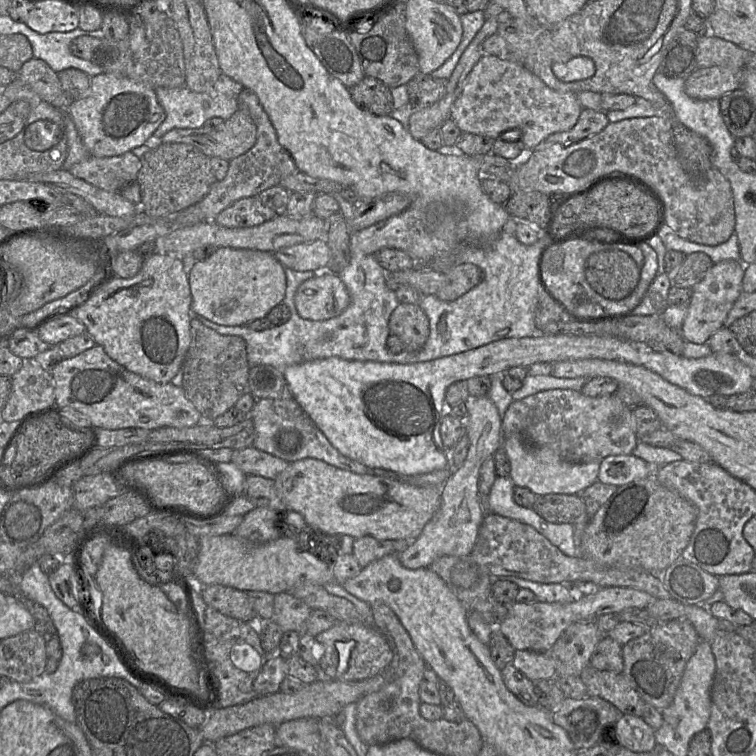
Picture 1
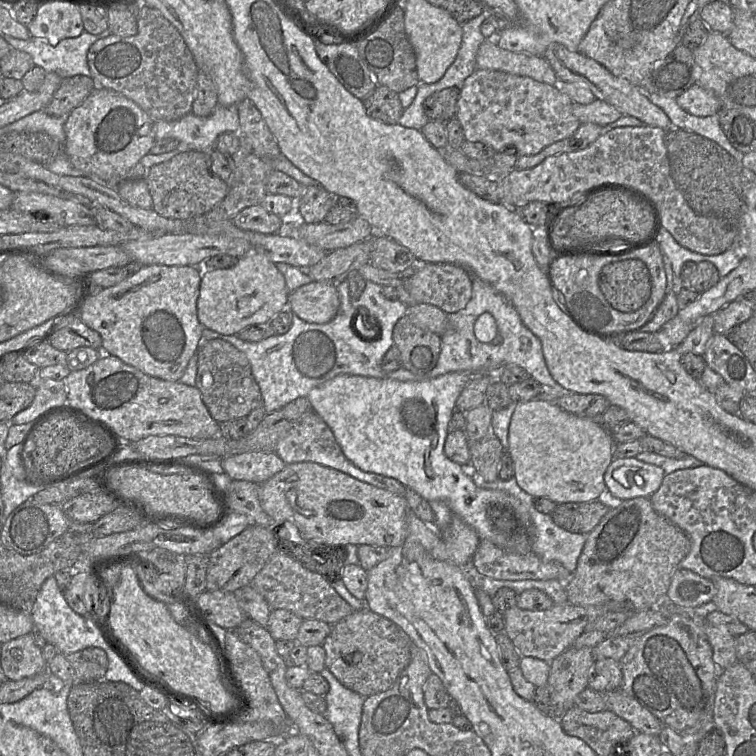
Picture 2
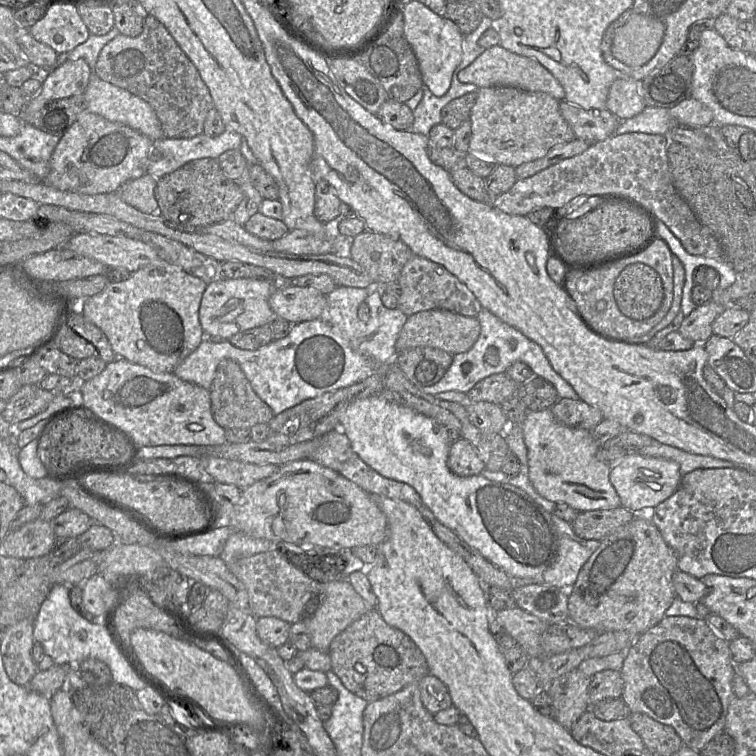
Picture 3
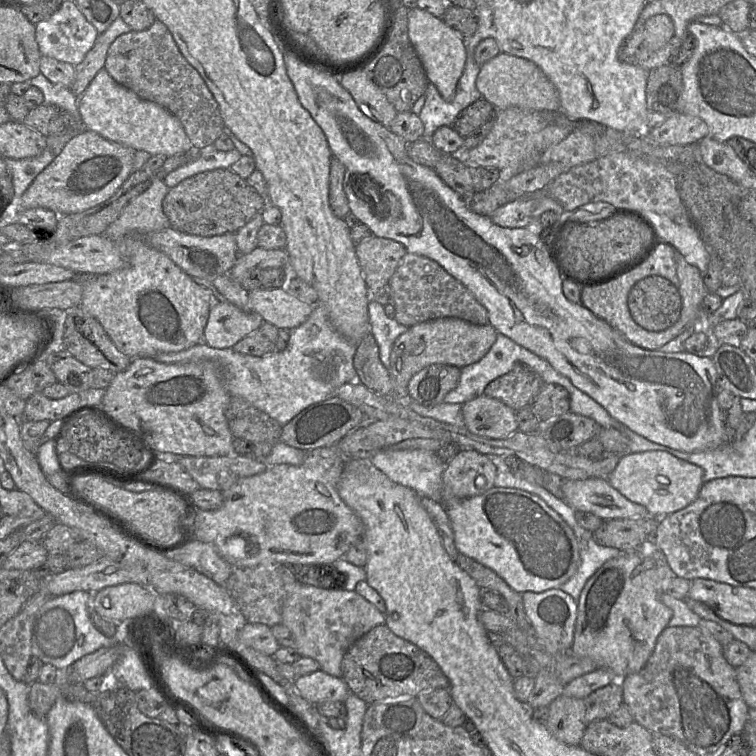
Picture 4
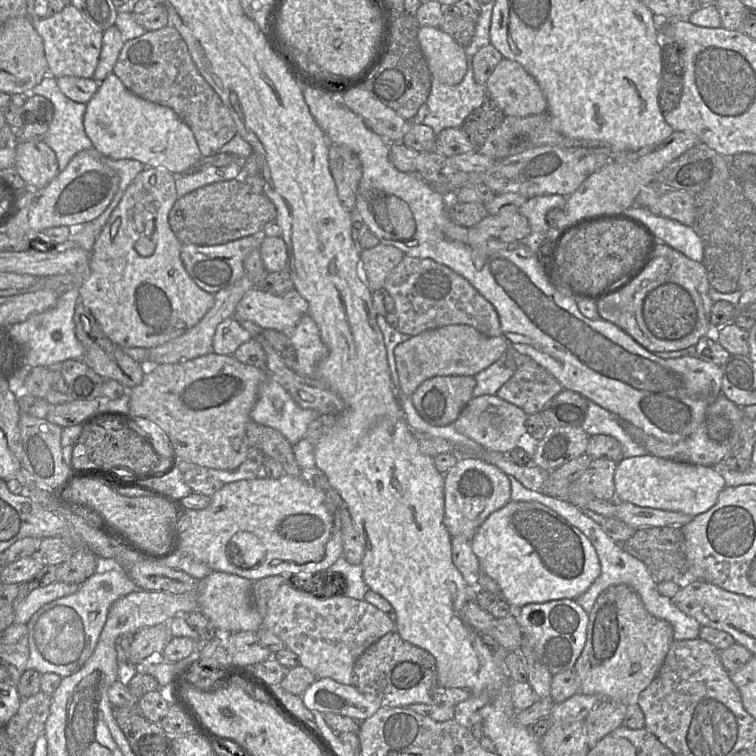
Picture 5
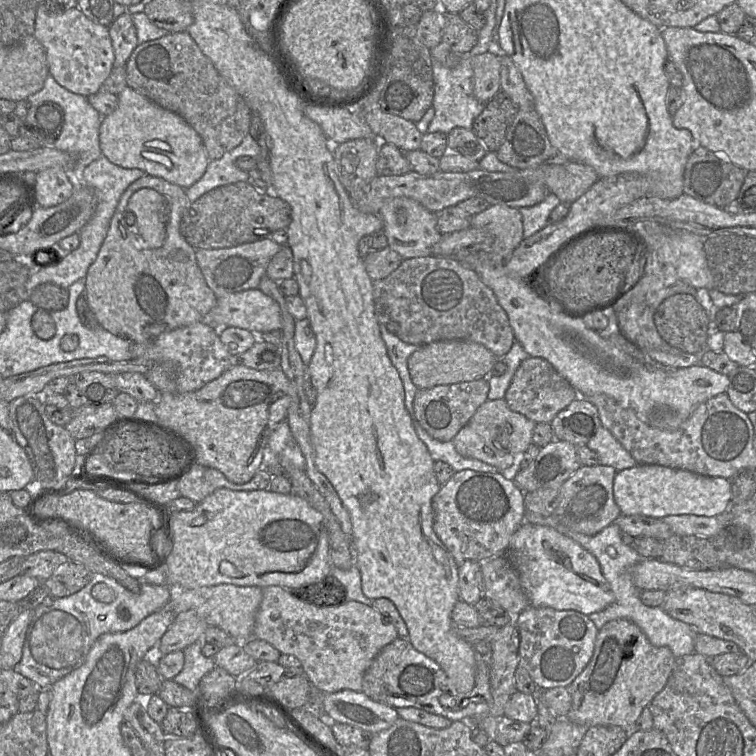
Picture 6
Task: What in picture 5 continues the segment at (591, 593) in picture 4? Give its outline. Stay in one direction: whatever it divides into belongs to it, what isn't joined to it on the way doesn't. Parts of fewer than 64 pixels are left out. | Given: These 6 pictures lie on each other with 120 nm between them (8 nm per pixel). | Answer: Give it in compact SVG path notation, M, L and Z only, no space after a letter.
M624 584L605 589L597 597L588 617L586 643L574 666L580 680L580 692L586 695L597 695L601 699L619 701L626 706L636 704L639 694L657 676L674 641L672 625L651 615L639 595Z

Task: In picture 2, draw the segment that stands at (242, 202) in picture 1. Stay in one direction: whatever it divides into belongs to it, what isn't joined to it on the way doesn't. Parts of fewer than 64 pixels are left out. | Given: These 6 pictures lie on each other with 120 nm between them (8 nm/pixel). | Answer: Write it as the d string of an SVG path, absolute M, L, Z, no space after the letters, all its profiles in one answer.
M261 205L241 210L233 219L234 225L245 231L267 235L283 233L284 222L277 215L266 211Z

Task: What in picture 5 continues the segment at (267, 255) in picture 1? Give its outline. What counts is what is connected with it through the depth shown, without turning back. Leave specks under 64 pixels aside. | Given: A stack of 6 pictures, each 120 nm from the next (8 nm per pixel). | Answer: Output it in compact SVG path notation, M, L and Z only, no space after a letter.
M229 317L216 328L212 343L213 353L226 356L233 355L241 344L251 338L251 333L243 328L235 317Z

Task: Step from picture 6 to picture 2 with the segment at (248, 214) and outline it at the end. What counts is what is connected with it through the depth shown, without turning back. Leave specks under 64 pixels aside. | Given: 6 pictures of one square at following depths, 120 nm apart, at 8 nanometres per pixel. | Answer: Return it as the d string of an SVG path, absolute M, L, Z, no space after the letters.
M181 152L170 160L146 171L145 181L152 197L154 210L168 219L191 219L209 212L227 195L228 185L212 171L209 152Z

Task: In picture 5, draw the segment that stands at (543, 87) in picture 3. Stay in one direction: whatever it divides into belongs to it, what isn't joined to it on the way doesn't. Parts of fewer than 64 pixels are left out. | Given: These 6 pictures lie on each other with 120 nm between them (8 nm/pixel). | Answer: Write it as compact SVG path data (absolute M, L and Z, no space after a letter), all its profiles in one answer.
M503 58L485 86L488 97L505 116L527 117L547 112L547 101L537 81L516 61Z

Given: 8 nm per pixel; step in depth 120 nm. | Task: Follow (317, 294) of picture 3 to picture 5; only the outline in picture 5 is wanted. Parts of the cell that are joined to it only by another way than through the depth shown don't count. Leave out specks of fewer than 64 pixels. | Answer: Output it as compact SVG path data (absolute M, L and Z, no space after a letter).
M251 288L235 307L236 319L250 321L263 330L273 329L289 332L303 316L290 305L282 296L276 296L261 290Z

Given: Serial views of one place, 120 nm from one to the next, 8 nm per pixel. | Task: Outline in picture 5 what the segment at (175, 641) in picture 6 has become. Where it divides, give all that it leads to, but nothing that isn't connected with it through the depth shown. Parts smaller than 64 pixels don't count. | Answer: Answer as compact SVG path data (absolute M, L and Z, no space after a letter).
M168 623L144 627L132 636L127 663L139 664L143 659L153 654L161 654L172 639Z

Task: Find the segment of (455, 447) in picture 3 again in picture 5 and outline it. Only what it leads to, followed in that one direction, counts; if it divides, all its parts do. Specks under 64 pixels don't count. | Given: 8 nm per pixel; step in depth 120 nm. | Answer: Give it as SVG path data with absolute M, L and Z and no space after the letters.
M460 459L444 474L443 522L451 537L463 536L471 540L486 518L510 500L511 483L508 476L496 465L482 459Z

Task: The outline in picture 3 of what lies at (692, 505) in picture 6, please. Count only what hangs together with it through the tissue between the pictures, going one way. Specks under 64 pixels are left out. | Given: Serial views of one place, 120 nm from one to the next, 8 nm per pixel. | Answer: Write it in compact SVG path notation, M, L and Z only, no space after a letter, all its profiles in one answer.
M629 452L618 463L611 464L611 469L610 469L610 474L609 474L609 480L610 480L611 484L613 485L613 487L615 488L617 494L619 495L619 498L621 501L621 507L632 511L635 515L643 515L642 512L645 511L644 514L649 514L650 519L651 519L651 515L653 512L653 508L656 507L661 502L665 501L667 498L669 498L677 490L677 488L680 485L681 479L682 479L682 474L680 472L680 466L677 462L669 460L669 459L665 459L665 458L660 458L660 457L642 456L642 455L639 455L638 453L635 453L635 452Z

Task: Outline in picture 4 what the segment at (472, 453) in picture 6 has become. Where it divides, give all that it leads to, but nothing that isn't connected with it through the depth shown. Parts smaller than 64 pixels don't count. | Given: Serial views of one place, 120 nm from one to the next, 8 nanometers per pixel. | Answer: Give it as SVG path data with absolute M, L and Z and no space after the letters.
M484 394L462 405L465 427L473 434L503 439L518 430L515 411L503 402Z

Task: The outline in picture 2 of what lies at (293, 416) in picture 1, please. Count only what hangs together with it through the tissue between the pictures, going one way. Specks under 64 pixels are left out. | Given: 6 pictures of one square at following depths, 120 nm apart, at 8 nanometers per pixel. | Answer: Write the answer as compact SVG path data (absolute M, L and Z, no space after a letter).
M314 411L307 412L301 417L299 423L289 431L287 436L277 443L275 453L284 461L285 464L298 462L319 463L321 465L340 470L360 481L378 488L385 489L400 496L405 496L406 487L397 479L373 472L363 471L349 461L336 441L332 430Z

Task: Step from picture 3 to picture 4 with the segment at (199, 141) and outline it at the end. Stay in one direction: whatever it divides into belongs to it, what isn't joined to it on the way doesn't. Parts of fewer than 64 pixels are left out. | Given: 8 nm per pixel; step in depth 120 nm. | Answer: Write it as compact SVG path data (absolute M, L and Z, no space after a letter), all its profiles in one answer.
M228 131L230 140L235 149L231 151L219 151L214 145L199 149L198 157L189 163L175 169L165 176L164 183L172 188L186 178L189 178L200 172L214 169L229 169L240 157L252 156L252 151L239 140L235 135Z

